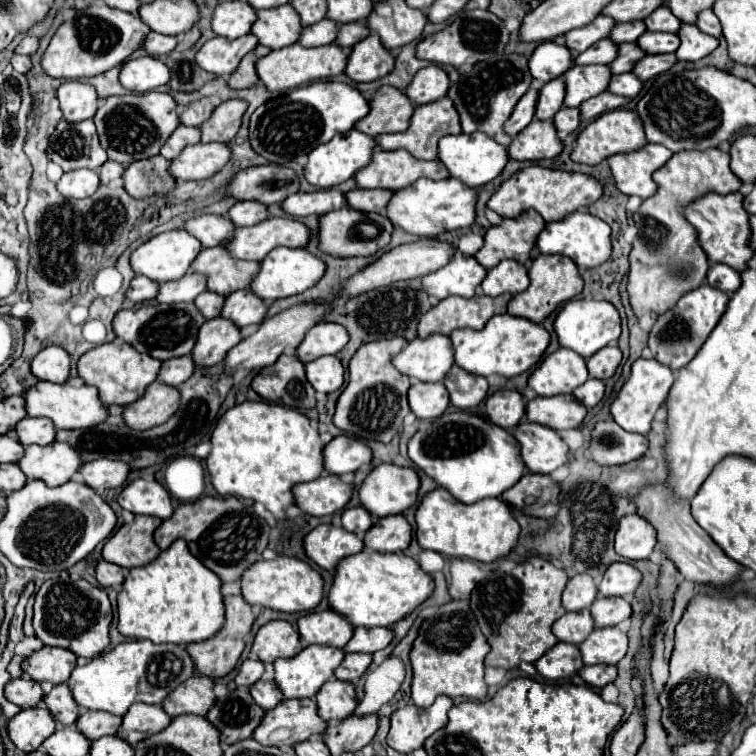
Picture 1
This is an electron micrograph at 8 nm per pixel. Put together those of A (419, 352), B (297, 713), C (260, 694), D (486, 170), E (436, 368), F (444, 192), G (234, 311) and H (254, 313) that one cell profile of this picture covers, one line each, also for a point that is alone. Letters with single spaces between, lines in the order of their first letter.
A E
B
C
D
F
G H

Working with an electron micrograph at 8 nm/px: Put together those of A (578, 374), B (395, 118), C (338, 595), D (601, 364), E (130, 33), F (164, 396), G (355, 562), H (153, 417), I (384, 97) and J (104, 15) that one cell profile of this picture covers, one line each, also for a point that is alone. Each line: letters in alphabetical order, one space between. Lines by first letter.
A
B I
C G
D
E J
F H

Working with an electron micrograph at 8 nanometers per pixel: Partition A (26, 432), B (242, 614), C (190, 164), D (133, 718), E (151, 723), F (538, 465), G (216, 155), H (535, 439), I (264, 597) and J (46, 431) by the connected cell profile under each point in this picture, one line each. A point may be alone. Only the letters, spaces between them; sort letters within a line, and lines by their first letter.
A J
B
C G
D E
F H
I

